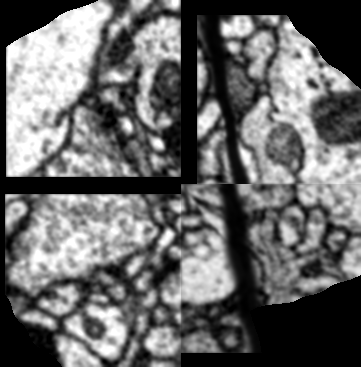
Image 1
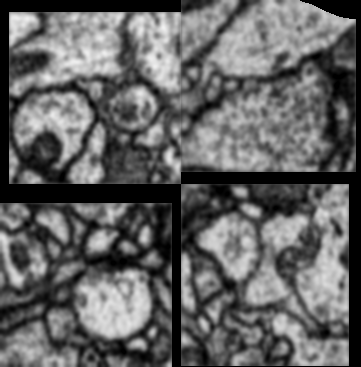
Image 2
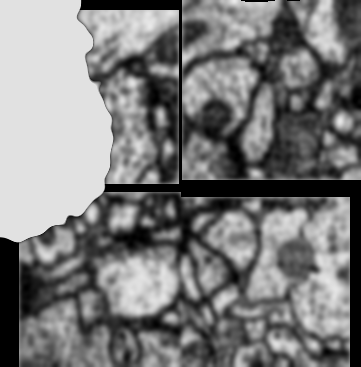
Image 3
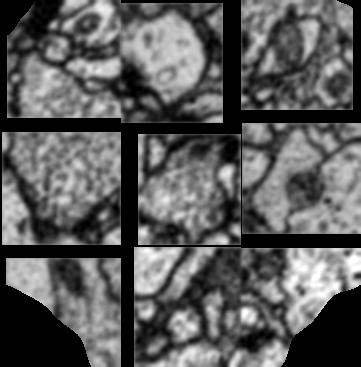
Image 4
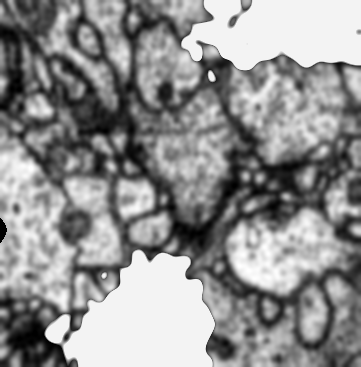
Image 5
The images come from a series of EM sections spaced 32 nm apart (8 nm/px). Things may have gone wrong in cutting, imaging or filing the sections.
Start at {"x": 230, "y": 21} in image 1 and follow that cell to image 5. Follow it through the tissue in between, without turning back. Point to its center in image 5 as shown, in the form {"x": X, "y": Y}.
{"x": 37, "y": 107}

